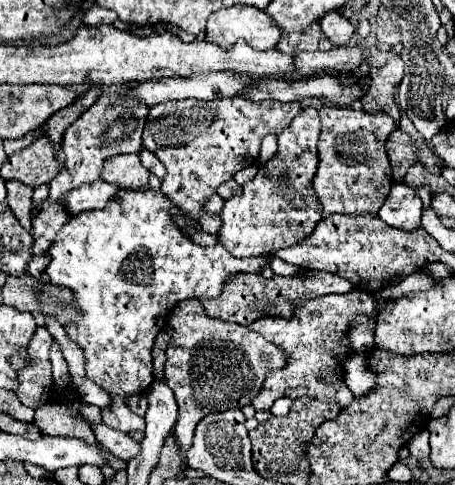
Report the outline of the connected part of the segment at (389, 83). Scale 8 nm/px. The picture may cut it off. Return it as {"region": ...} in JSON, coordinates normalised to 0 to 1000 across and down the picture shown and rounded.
{"region":[[[868,113],[862,122],[851,122],[842,138],[815,138],[811,155],[820,163],[807,196],[793,204],[798,225],[811,233],[846,229],[859,241],[877,245],[877,221],[868,216],[870,181],[879,173],[888,155],[890,130],[879,113]]]}

